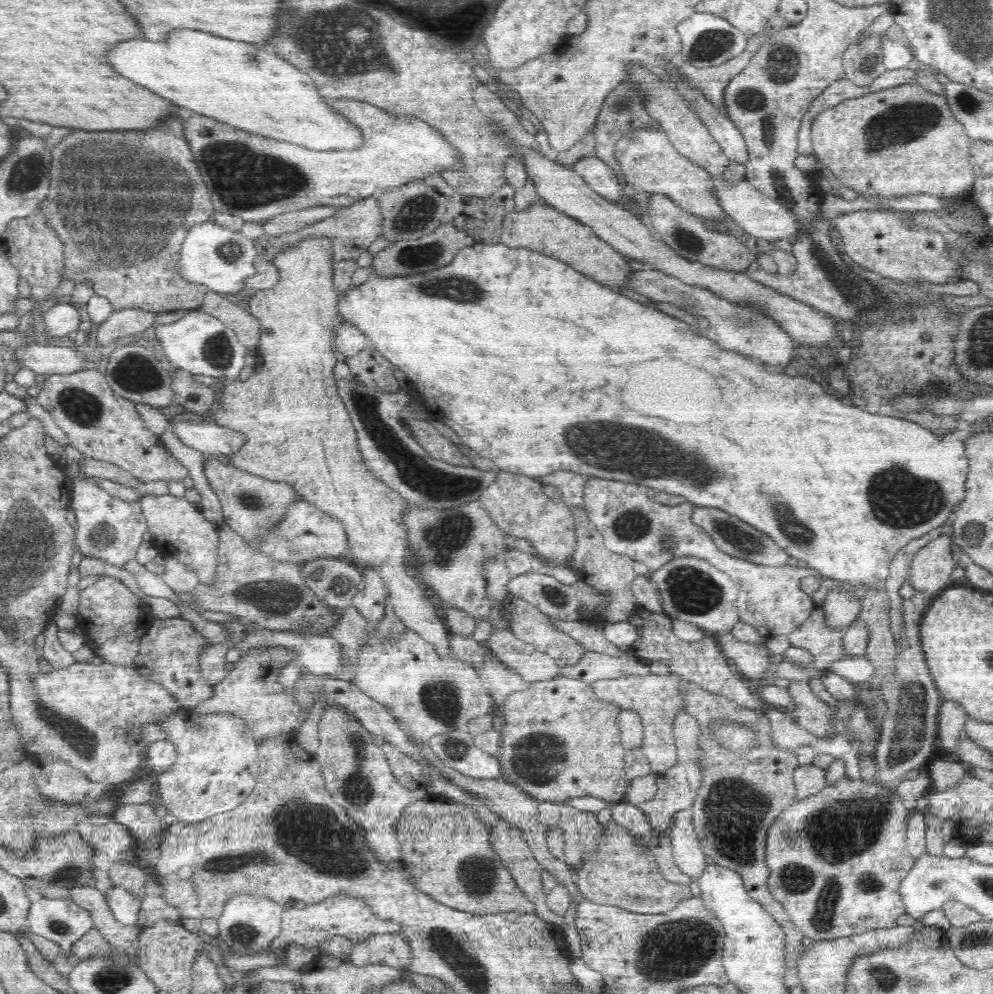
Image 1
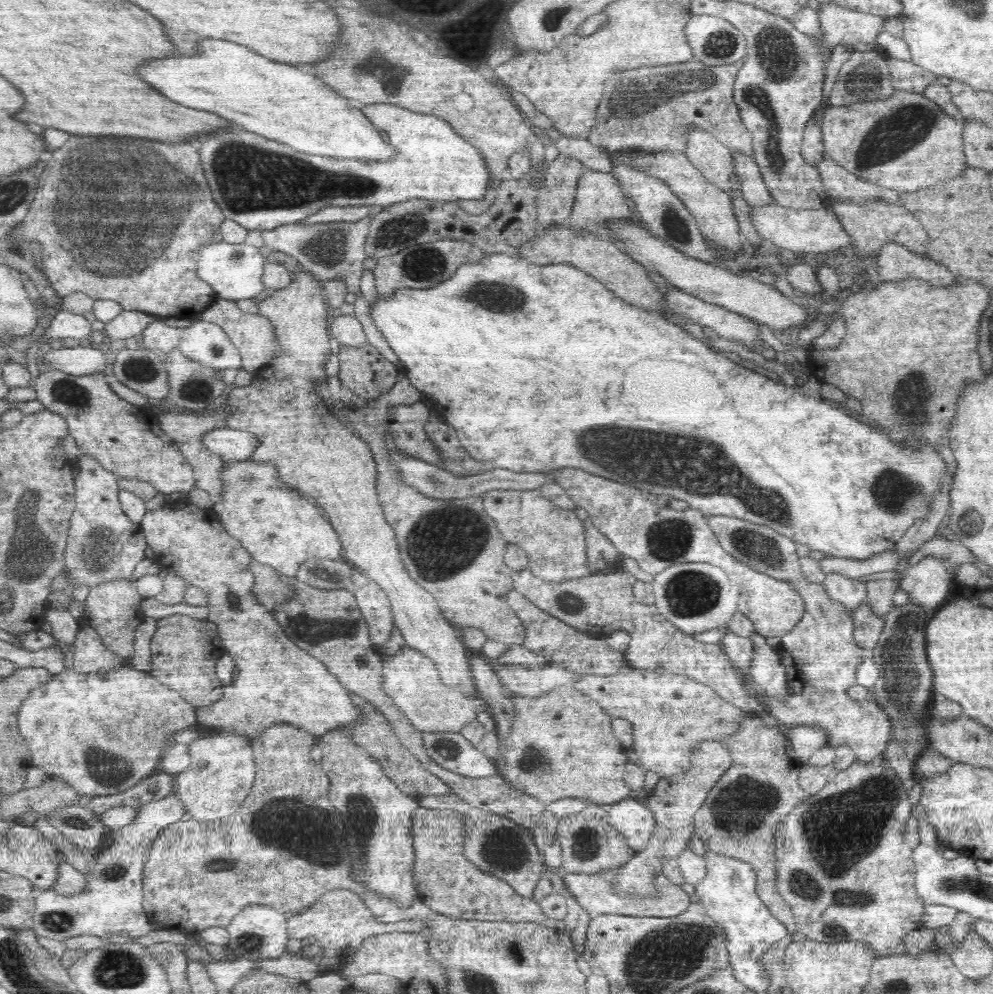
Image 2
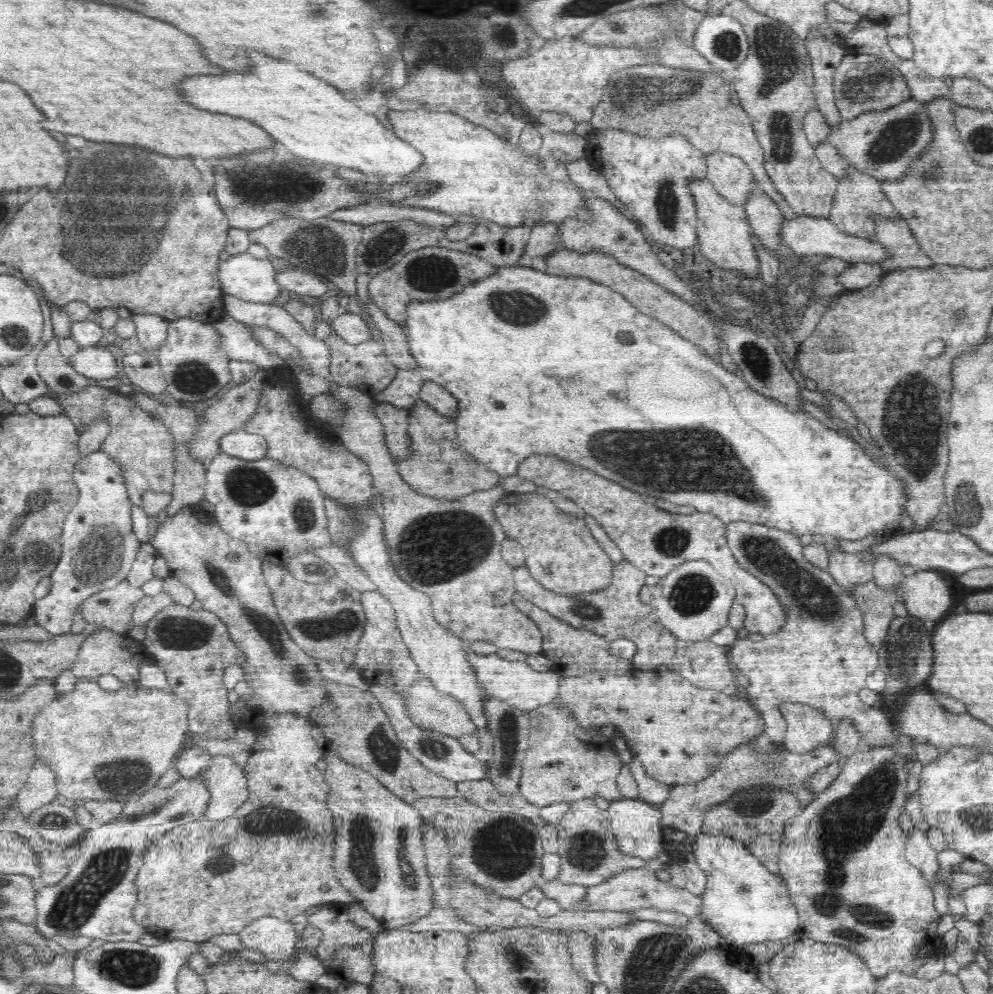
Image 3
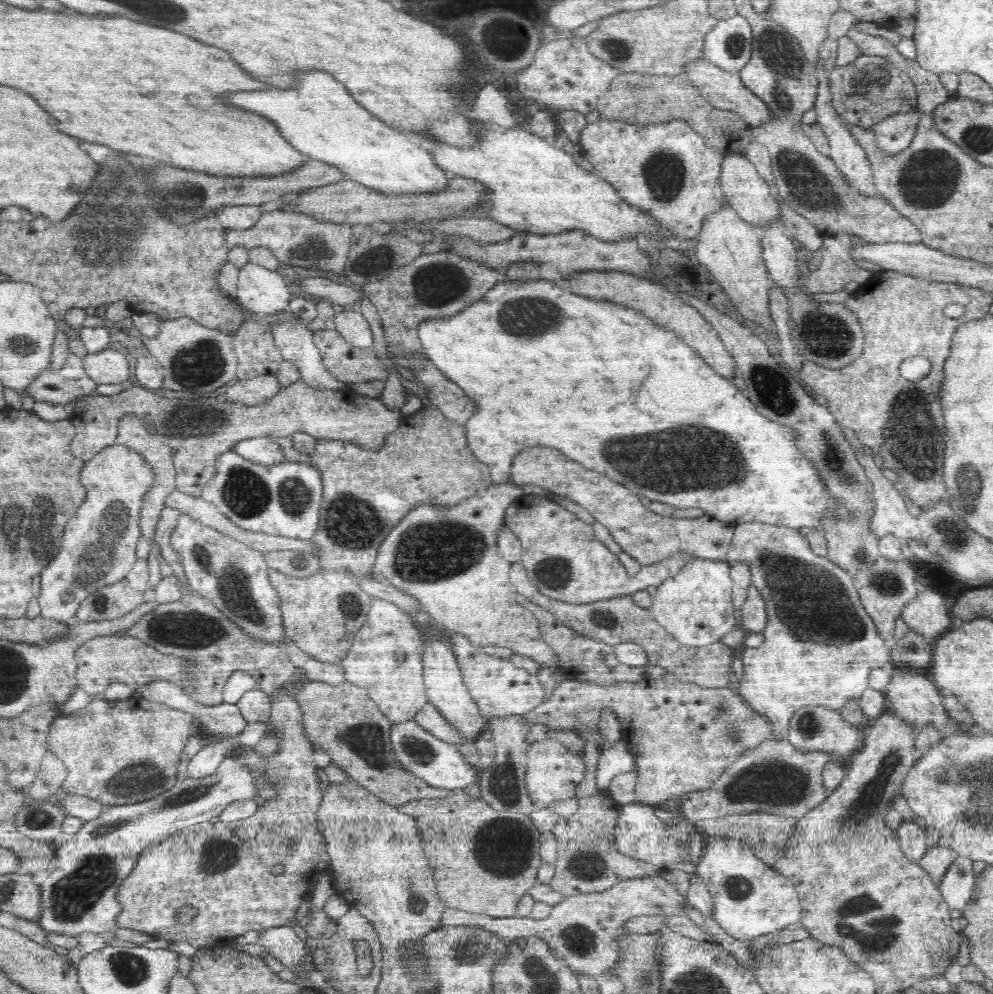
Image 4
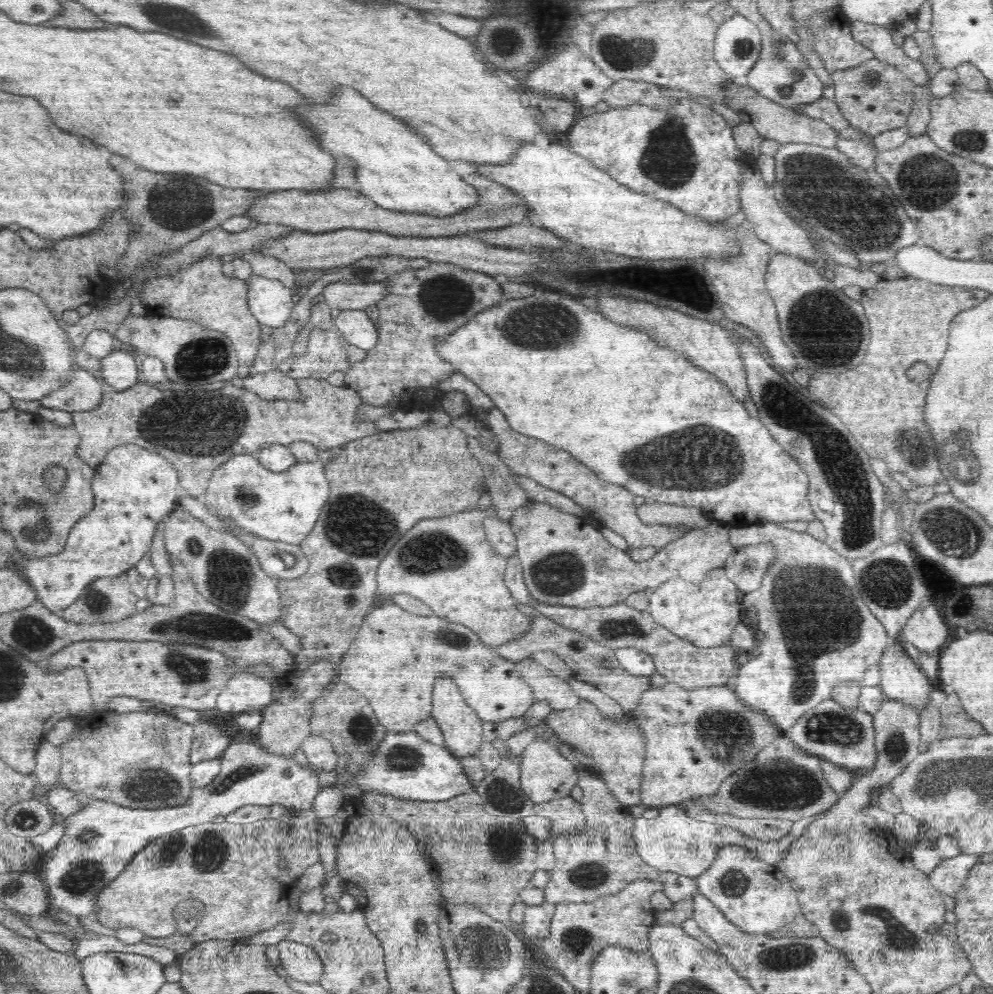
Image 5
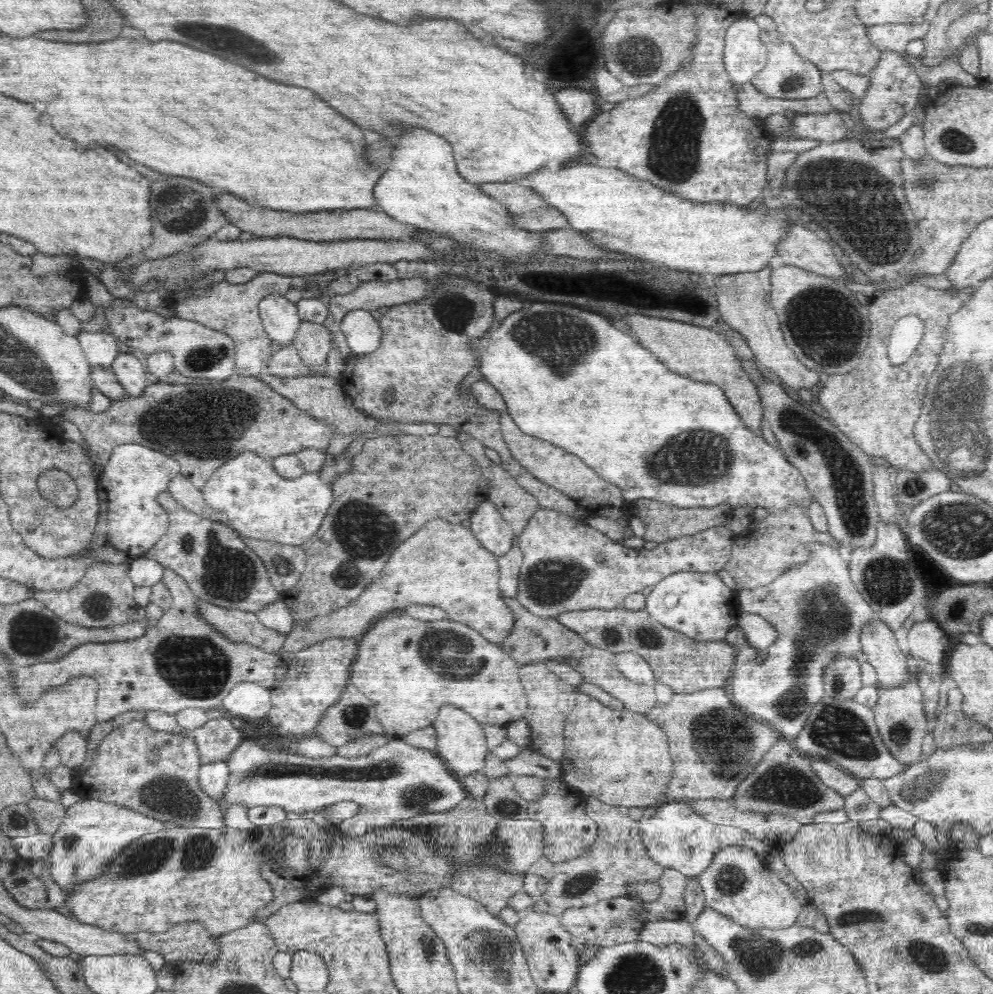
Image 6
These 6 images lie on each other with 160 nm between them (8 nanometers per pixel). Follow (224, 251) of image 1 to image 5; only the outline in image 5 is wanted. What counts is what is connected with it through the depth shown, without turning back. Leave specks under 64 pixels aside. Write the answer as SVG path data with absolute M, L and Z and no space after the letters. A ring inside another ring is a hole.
M252 275L247 281L247 303L260 325L281 327L292 315L295 297L276 279Z

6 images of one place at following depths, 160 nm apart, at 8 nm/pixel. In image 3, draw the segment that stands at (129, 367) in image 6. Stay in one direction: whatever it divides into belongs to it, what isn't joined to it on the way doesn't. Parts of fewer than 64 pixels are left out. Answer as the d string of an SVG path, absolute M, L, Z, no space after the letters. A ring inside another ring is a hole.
M103 345L81 347L66 361L78 374L87 377L89 381L116 378L120 373L116 359Z

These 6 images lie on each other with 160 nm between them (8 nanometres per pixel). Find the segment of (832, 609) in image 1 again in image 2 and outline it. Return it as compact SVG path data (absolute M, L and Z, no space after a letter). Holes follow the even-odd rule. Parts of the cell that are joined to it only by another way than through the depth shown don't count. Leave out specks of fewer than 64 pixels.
M839 573L826 574L823 585L834 603L842 604L853 612L864 603L867 596L866 583Z

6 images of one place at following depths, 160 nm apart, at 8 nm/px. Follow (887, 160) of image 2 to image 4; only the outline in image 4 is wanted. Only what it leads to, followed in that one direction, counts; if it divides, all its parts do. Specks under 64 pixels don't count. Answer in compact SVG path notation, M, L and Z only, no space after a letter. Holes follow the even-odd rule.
M916 110L887 116L880 123L866 130L872 131L876 136L876 146L880 151L895 156L913 142L921 115Z

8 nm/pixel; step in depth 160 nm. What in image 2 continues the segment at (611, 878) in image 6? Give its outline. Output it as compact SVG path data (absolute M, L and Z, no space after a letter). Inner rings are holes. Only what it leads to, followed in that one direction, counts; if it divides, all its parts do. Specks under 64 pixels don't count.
M592 804L581 813L570 813L560 818L556 842L562 849L561 868L564 873L593 875L610 867L624 865L635 856L636 851L629 847L626 839L609 821L609 813L599 804Z

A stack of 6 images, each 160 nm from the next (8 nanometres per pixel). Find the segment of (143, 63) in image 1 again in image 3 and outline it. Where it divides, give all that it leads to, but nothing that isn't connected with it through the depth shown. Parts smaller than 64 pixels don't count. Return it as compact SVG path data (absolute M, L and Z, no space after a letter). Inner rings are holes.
M250 51L249 60L252 62L252 70L246 72L224 72L220 76L189 76L178 84L180 94L188 104L198 106L200 110L208 112L218 112L218 114L230 114L238 118L246 118L260 128L264 128L272 138L284 144L288 152L292 152L298 158L306 158L308 161L324 162L324 164L334 164L342 168L354 168L364 174L392 174L392 176L406 176L412 170L416 170L422 164L422 154L414 150L408 142L398 140L394 132L384 130L382 124L378 124L376 115L362 112L354 101L345 97L344 92L328 86L323 80L318 80L316 76L310 76L308 72L296 70L292 64L274 60L269 56Z

